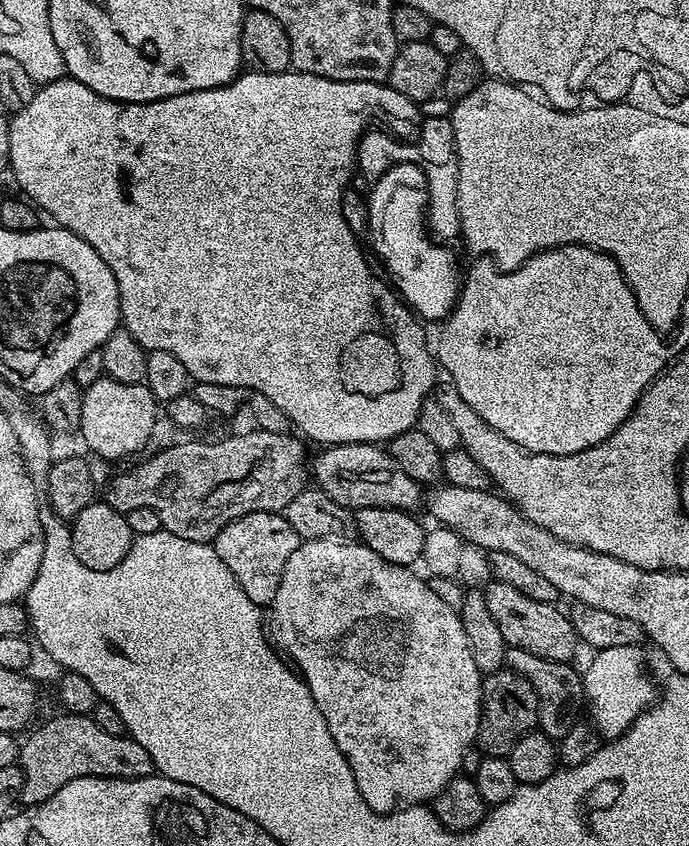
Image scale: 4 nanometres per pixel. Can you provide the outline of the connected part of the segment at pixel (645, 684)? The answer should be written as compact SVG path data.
M634 644L601 648L593 655L596 657L589 662L588 669L583 669L586 708L592 711L591 723L601 737L622 735L638 718L638 714L645 712L654 702L652 680L644 673L644 656L640 651Z

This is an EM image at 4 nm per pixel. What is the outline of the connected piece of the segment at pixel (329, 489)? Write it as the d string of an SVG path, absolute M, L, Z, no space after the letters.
M334 444L315 453L310 472L320 491L344 508L401 508L412 512L422 504L422 488L379 444Z

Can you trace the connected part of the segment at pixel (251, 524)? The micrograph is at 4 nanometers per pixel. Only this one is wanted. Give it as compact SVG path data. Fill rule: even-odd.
M251 512L242 518L232 520L216 536L214 547L218 558L226 562L230 574L238 578L238 586L246 590L246 598L261 606L271 605L278 594L282 570L301 544L301 538L278 512Z

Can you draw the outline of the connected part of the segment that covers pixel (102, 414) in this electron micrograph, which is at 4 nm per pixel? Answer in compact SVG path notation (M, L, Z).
M103 375L98 382L94 382L89 388L84 389L79 439L84 439L85 446L94 455L101 456L104 460L140 452L147 446L148 439L151 438L152 431L156 428L156 407L158 407L157 398L145 383L118 382L117 380L111 380L109 376Z

